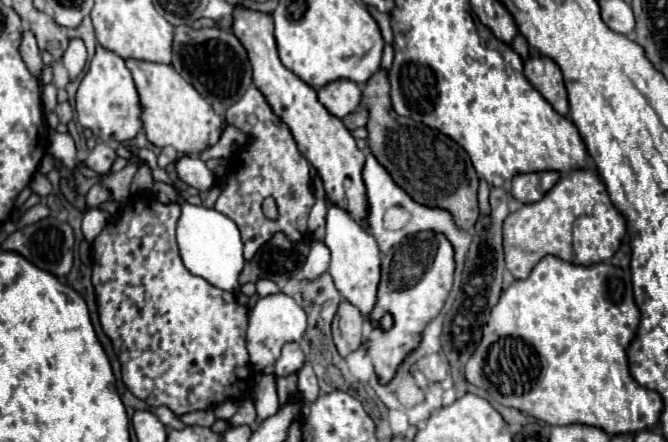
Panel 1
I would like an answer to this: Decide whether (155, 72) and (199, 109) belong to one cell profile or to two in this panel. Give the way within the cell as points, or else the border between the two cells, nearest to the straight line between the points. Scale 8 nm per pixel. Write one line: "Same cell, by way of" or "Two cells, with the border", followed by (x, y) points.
Same cell, by way of (172, 91)

